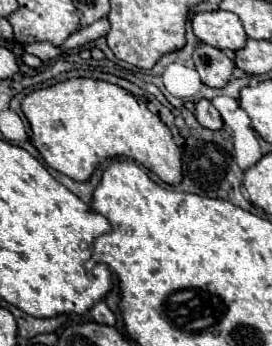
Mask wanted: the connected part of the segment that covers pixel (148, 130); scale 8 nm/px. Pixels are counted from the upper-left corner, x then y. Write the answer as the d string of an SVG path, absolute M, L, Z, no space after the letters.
M69 78L65 82L59 82L51 88L41 88L25 96L21 102L23 114L31 124L31 140L33 146L39 150L47 166L53 170L77 180L85 182L93 174L93 168L105 160L105 158L115 158L115 156L125 156L147 170L155 172L163 182L167 184L179 184L181 182L181 150L177 144L173 144L173 136L169 128L161 122L161 118L145 104L141 104L131 92L123 90L121 86L103 82L103 80L93 80L93 78Z

